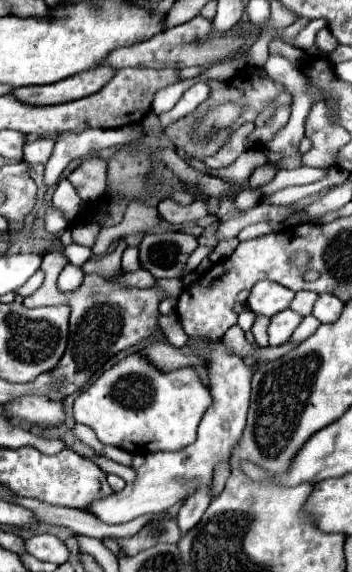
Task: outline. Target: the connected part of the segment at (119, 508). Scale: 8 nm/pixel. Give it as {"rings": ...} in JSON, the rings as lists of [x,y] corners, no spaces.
{"rings":[[[189,338],[187,346],[191,350],[205,352],[213,406],[205,412],[199,424],[199,436],[191,446],[175,452],[147,454],[147,462],[141,468],[137,468],[137,476],[133,482],[129,482],[121,492],[95,500],[95,504],[89,504],[85,508],[85,512],[95,512],[95,516],[99,516],[99,520],[103,520],[105,524],[123,524],[145,514],[167,512],[175,502],[181,502],[189,492],[193,492],[199,482],[211,482],[215,462],[229,460],[231,448],[239,442],[239,436],[243,434],[251,396],[253,368],[245,364],[241,356],[229,352],[229,348],[223,344],[223,338],[219,340]]]}

